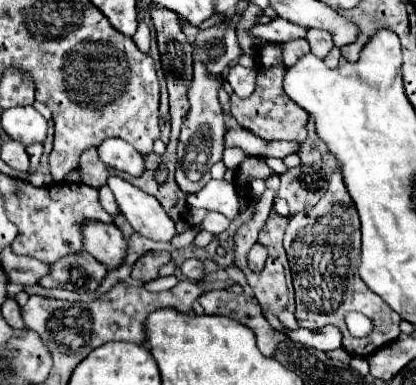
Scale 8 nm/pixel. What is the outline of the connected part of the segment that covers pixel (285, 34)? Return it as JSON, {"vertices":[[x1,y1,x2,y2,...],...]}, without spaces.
{"vertices":[[279,17,279,19,273,19,269,25,259,23,259,27,253,27,251,35,269,39,271,43,285,43,291,39,303,39,307,35,307,29]]}

